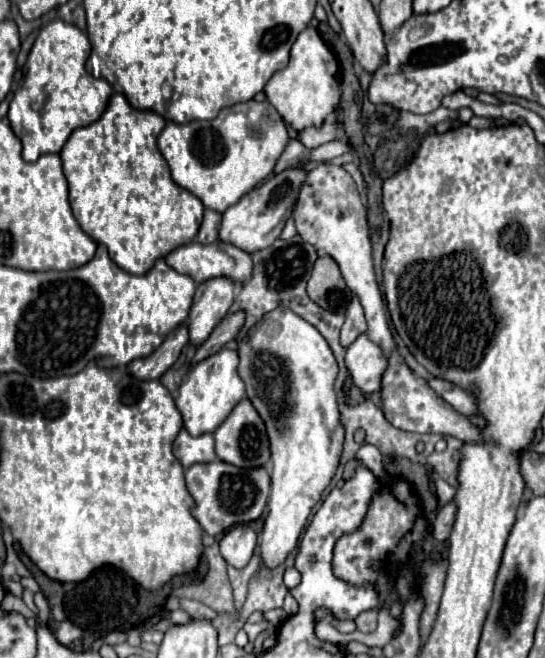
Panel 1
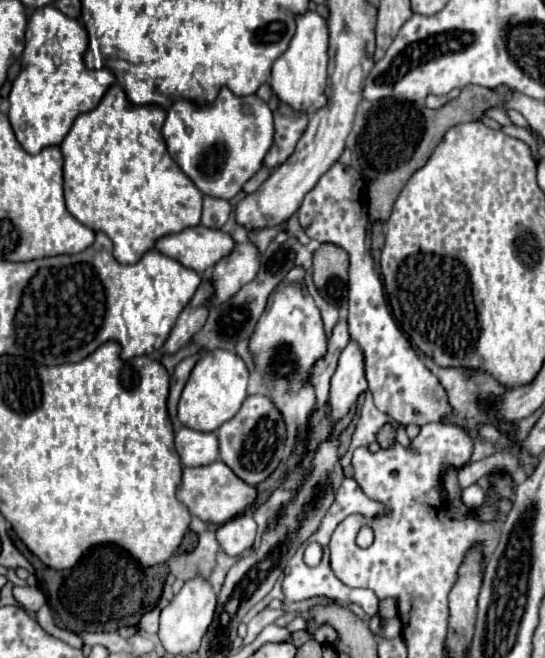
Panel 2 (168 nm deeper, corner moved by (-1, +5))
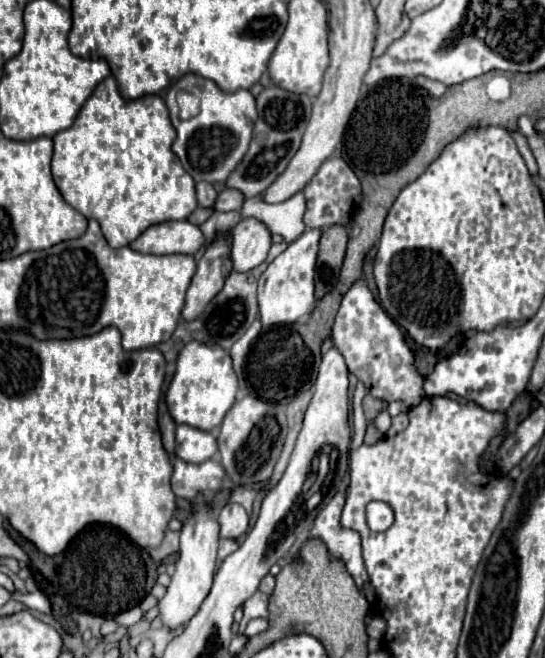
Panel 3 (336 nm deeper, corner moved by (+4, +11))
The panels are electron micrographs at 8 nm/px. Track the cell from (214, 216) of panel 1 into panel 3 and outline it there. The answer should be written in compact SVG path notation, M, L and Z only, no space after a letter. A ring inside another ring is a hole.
M205 181L197 183L197 201L199 201L201 207L211 209L211 207L215 205L215 201L217 201L217 191L215 191L215 187L213 187L213 185L207 185Z

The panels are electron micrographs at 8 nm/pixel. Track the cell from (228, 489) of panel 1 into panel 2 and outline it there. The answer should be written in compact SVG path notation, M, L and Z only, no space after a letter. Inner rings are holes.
M214 461L204 467L184 467L182 469L182 483L178 487L178 499L190 509L192 515L200 517L204 523L226 523L238 513L242 513L248 505L256 499L256 489L234 475L234 471L222 463Z

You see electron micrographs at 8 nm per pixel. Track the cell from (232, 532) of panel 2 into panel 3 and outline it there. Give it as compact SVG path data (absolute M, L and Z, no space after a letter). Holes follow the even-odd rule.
M227 503L221 509L217 521L219 521L219 527L221 527L219 535L223 539L237 539L237 537L245 535L247 529L249 529L249 515L237 503Z

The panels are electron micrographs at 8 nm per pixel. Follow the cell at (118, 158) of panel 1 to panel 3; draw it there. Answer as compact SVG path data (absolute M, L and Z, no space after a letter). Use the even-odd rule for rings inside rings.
M113 75L103 79L87 103L81 107L73 125L65 131L59 131L53 137L55 153L53 153L53 179L59 187L63 199L77 209L87 219L99 221L103 227L103 235L113 249L131 245L147 227L163 223L187 219L197 207L195 197L195 181L181 167L181 161L171 151L171 141L175 139L175 129L169 121L169 111L159 95L139 97L135 101L123 99L117 89L117 81Z

